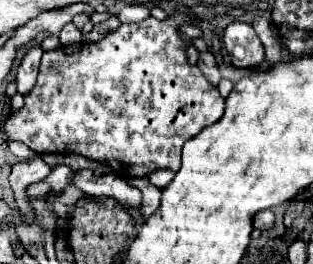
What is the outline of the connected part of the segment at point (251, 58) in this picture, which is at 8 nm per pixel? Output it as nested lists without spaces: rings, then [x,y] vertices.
[[[231,23],[223,33],[223,45],[231,57],[231,65],[239,69],[259,67],[265,59],[263,45],[249,23]]]

